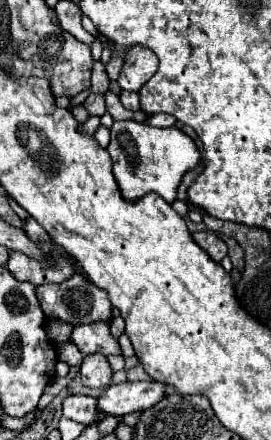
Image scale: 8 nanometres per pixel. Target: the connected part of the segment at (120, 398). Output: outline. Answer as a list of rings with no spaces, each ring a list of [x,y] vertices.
[[[123,382],[111,384],[99,398],[97,410],[107,416],[125,416],[131,412],[143,412],[155,406],[165,394],[165,386],[159,382]]]

